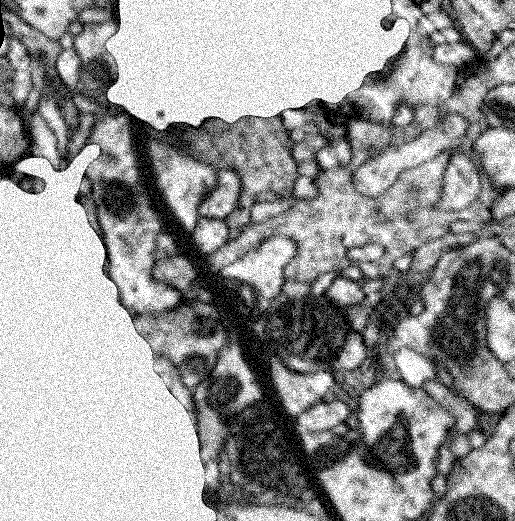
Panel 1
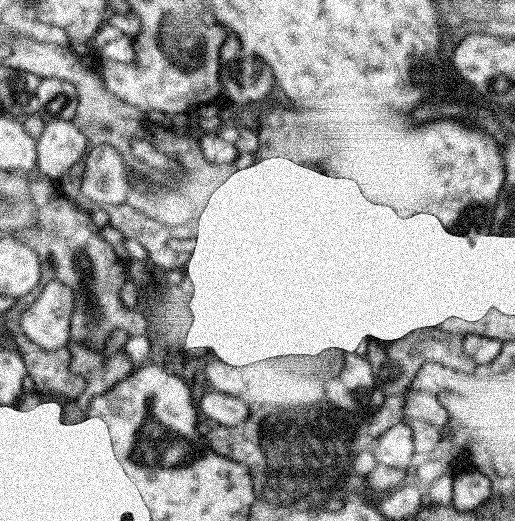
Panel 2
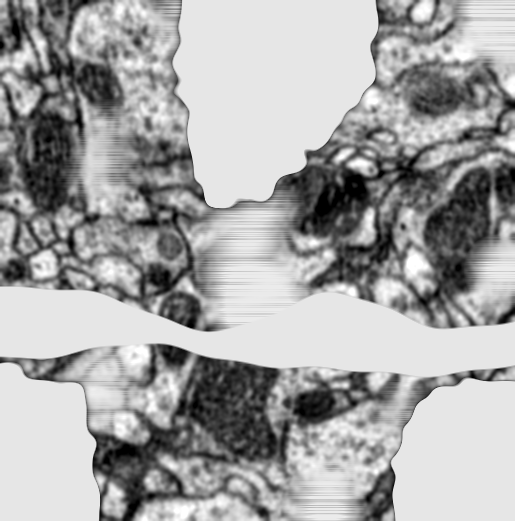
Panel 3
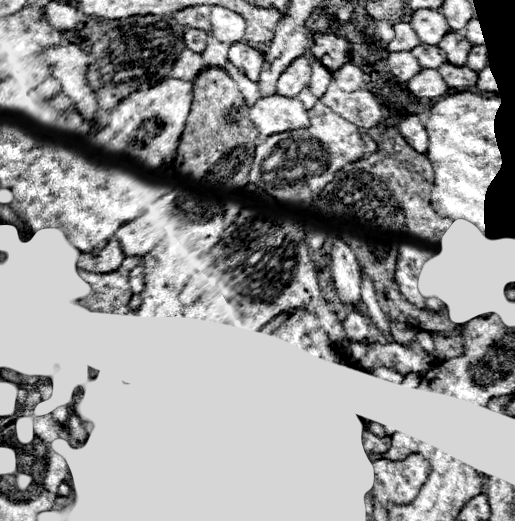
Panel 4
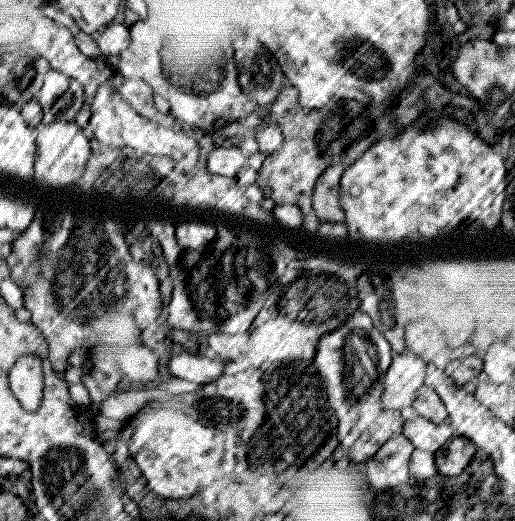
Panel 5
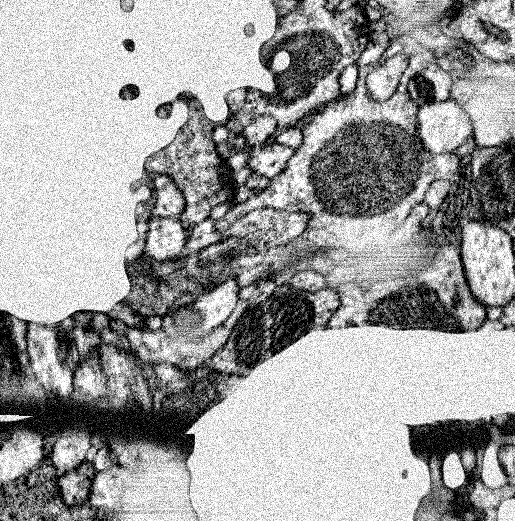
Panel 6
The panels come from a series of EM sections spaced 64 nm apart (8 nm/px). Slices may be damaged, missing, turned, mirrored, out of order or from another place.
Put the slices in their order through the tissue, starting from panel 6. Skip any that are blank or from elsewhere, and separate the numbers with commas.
6, 4, 5, 3, 1, 2

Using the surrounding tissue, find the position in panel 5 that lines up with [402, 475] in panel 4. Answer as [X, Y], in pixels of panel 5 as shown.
[27, 383]

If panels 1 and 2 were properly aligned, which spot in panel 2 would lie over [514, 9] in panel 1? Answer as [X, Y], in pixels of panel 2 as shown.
[50, 4]

